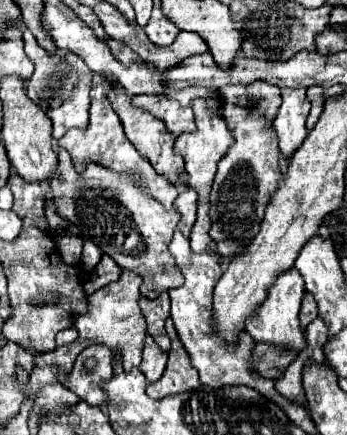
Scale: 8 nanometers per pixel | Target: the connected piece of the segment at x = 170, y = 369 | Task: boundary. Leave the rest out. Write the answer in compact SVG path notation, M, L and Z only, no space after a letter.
M167 318L165 328L167 328L167 334L171 338L169 362L167 362L167 368L163 372L163 378L153 382L153 384L147 384L147 396L155 398L155 400L171 396L171 394L187 392L187 390L197 388L201 384L195 366L189 362L187 350L183 348L181 340L177 338L177 332L175 332L171 318Z

